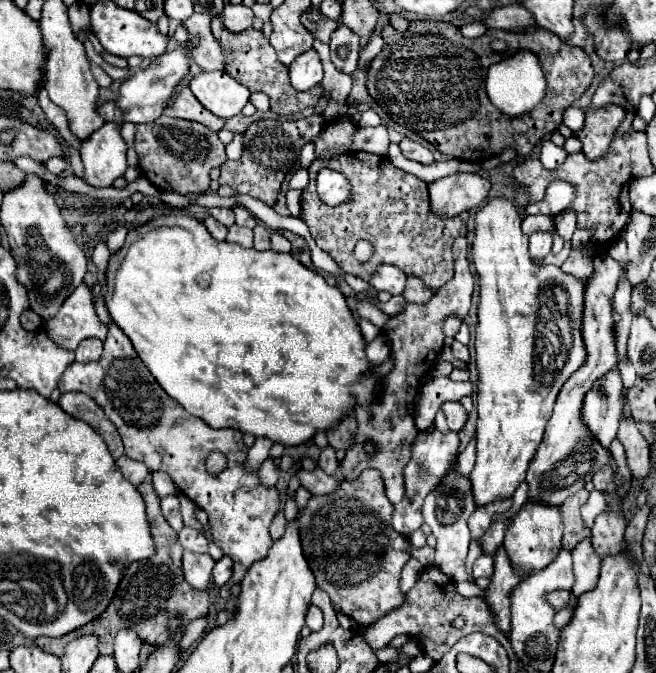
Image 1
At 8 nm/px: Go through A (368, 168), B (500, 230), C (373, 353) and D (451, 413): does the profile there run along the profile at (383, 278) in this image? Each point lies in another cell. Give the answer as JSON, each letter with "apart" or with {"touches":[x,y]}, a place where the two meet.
{"A":{"touches":[390,264]},"B":"apart","C":"apart","D":"apart"}

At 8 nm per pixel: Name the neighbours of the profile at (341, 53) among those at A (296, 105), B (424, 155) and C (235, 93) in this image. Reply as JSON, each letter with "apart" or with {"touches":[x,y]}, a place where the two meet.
{"A":"apart","B":"apart","C":"apart"}

